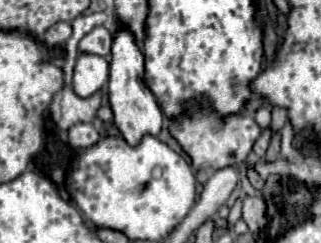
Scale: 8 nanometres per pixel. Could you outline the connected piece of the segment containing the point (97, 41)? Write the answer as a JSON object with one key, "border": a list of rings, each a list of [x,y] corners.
{"border":[[[97,26],[81,38],[81,52],[109,56],[111,54],[111,40],[113,40],[113,34],[105,26]]]}

